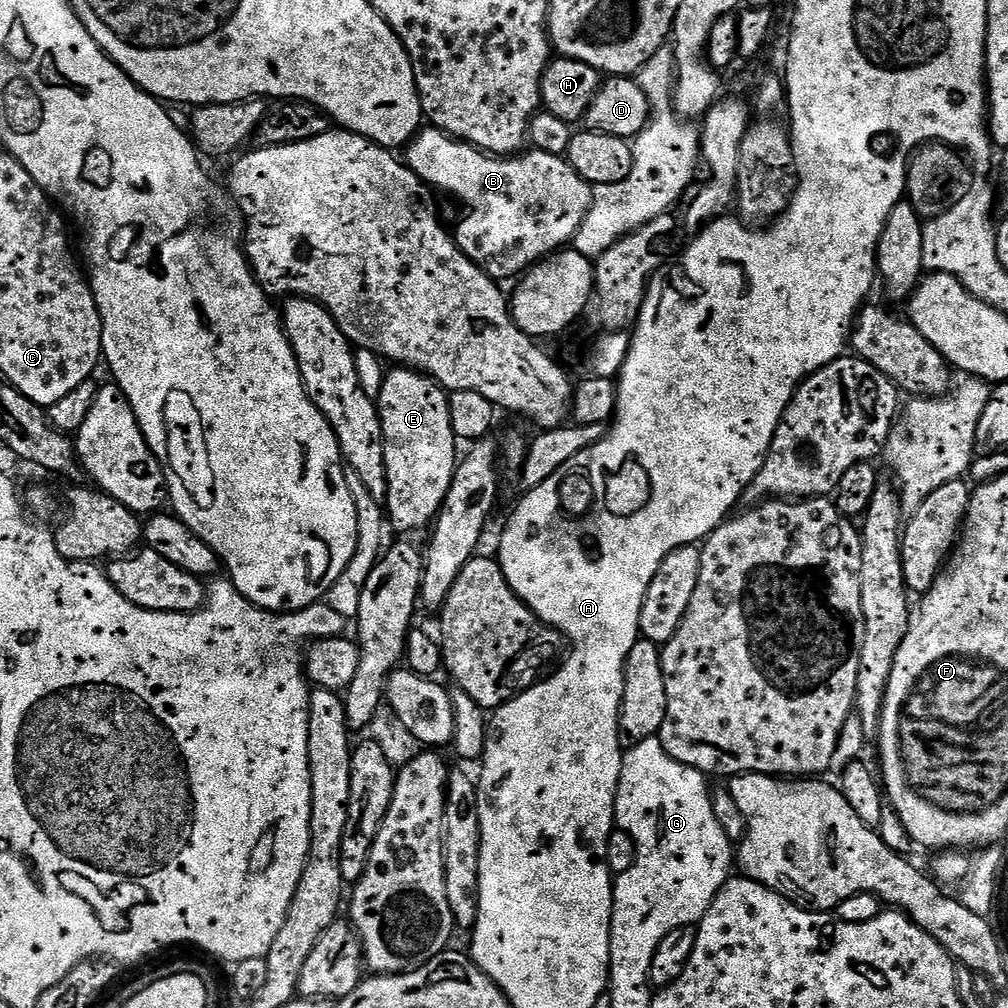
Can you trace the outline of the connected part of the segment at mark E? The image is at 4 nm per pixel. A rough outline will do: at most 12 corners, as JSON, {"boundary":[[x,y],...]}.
{"boundary":[[385,371],[386,516],[427,529],[456,473],[449,393]]}

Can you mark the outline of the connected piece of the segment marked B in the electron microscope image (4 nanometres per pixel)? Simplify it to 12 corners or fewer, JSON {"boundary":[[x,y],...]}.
{"boundary":[[421,127],[407,166],[464,207],[491,280],[571,245],[592,205],[563,156]]}

